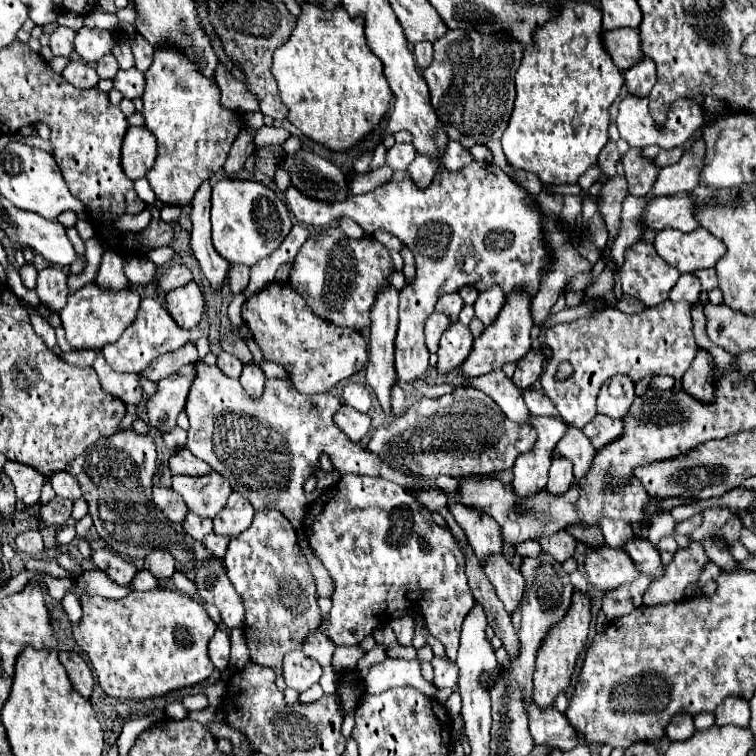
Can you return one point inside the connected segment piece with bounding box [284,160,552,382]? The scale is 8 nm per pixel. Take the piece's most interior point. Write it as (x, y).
(475, 226)

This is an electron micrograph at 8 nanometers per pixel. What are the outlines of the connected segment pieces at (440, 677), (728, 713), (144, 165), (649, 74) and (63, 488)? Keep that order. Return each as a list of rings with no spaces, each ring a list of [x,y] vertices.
[[[434,658],[432,666],[434,666],[434,684],[438,688],[450,688],[450,690],[458,688],[458,666],[454,662]]]
[[[730,696],[730,698],[726,698],[726,702],[722,702],[714,710],[714,716],[716,716],[716,726],[734,724],[740,728],[748,728],[750,706],[748,706],[748,702],[742,702],[742,698]]]
[[[130,126],[122,142],[122,168],[130,180],[146,176],[156,160],[156,138],[146,126]]]
[[[644,58],[640,64],[626,70],[624,78],[626,78],[628,94],[644,98],[650,94],[650,90],[656,84],[656,64],[650,58]]]
[[[62,470],[62,472],[54,472],[48,476],[48,482],[50,486],[54,488],[54,492],[60,496],[60,498],[70,498],[70,500],[78,500],[82,496],[80,492],[80,484],[76,482],[76,478]]]

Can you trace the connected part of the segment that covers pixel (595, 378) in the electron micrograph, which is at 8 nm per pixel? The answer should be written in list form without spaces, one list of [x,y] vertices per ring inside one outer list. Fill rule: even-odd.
[[[666,300],[658,306],[652,306],[640,314],[624,314],[616,308],[606,308],[602,314],[598,314],[598,318],[578,318],[574,322],[566,322],[566,324],[554,324],[546,330],[546,344],[552,348],[552,358],[546,362],[544,374],[540,378],[540,384],[544,388],[544,394],[556,404],[556,410],[560,412],[560,416],[570,422],[574,428],[584,428],[586,422],[590,422],[596,414],[596,398],[598,398],[598,390],[600,386],[614,374],[626,374],[630,376],[634,382],[642,380],[644,376],[674,376],[676,380],[680,380],[684,376],[684,372],[690,368],[698,346],[692,334],[692,304],[688,302],[672,302]],[[568,360],[574,368],[572,376],[566,380],[558,380],[556,372],[558,372],[558,364]]]

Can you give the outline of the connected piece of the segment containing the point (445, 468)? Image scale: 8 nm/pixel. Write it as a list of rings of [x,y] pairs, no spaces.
[[[456,386],[440,398],[420,398],[402,416],[372,432],[368,450],[378,458],[406,466],[410,472],[434,480],[438,474],[452,478],[472,474],[498,474],[514,464],[514,458],[530,450],[536,442],[536,430],[510,422],[498,404],[482,390]]]

